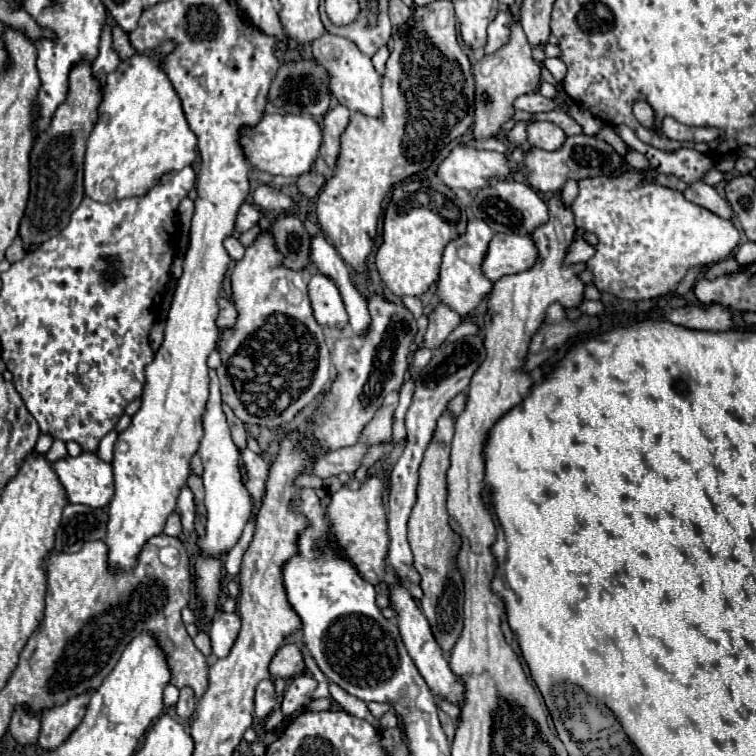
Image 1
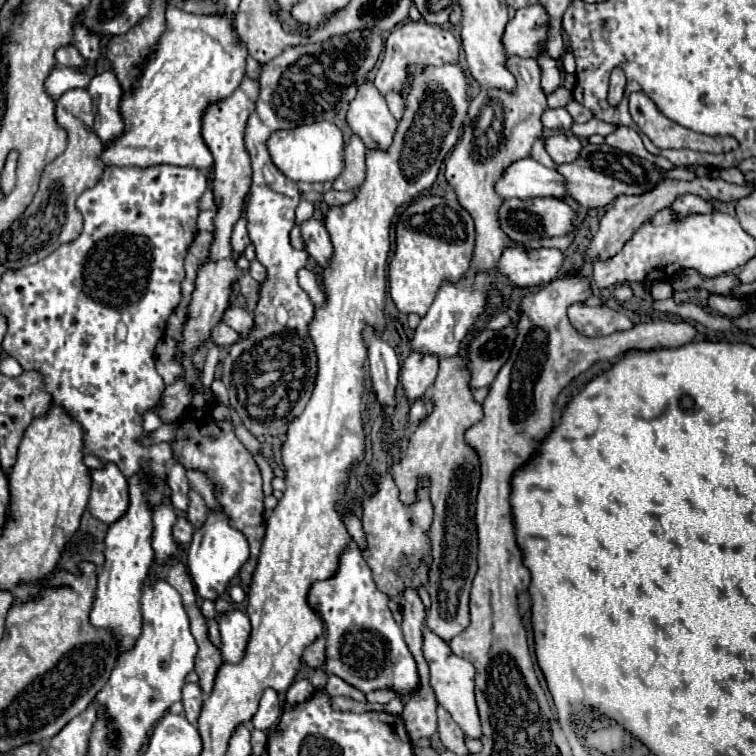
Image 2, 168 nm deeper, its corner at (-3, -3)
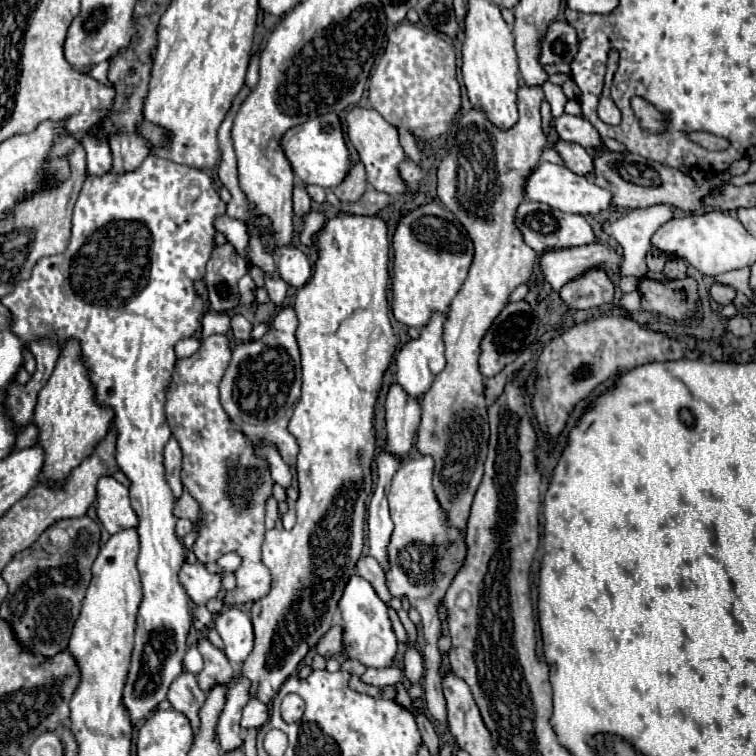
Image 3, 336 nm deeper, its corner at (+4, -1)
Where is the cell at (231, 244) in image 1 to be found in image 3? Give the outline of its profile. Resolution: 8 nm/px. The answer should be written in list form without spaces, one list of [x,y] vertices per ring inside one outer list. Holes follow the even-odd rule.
[[[277,272],[265,274],[265,288],[267,288],[271,300],[277,306],[285,306],[285,300],[287,300],[287,284],[283,282],[283,278]]]

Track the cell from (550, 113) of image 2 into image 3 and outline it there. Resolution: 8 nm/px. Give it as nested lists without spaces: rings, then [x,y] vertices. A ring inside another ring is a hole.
[[[563,114],[561,118],[555,118],[555,130],[557,130],[561,140],[577,142],[583,148],[593,148],[595,152],[605,150],[601,134],[597,132],[597,128],[591,122],[587,122],[585,118],[581,118],[581,116]]]

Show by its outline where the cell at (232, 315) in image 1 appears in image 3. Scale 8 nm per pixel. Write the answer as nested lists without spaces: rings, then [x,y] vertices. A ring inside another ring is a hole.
[[[235,314],[235,316],[231,318],[231,330],[233,330],[233,334],[235,334],[237,340],[247,342],[247,340],[251,340],[253,324],[251,324],[243,314]]]

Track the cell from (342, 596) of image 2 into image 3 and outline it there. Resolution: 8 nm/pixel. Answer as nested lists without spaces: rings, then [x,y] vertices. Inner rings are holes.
[[[353,576],[345,586],[339,610],[345,628],[345,656],[355,658],[365,666],[375,666],[375,668],[389,666],[397,652],[397,638],[393,634],[393,628],[389,626],[389,614],[385,610],[385,604],[381,602],[381,598],[377,598],[373,586],[369,586],[365,578]]]

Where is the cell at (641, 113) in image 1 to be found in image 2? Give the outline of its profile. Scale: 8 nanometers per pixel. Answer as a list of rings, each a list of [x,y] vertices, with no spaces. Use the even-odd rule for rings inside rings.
[[[634,92],[630,96],[630,114],[634,118],[634,122],[638,124],[640,132],[644,132],[654,146],[658,148],[690,148],[690,150],[698,150],[698,152],[712,152],[712,154],[720,154],[720,152],[730,152],[738,146],[738,142],[730,136],[706,136],[706,134],[700,134],[700,132],[692,132],[676,122],[672,122],[670,118],[666,118],[658,108],[656,104],[642,92]]]

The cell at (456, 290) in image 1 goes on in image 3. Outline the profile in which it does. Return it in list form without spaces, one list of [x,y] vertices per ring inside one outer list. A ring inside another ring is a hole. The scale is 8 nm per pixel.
[[[433,314],[429,324],[421,328],[421,338],[407,342],[397,356],[397,384],[403,388],[403,392],[407,396],[411,396],[415,400],[423,398],[423,394],[431,388],[435,376],[445,368],[443,322],[445,322],[445,318],[441,314]]]

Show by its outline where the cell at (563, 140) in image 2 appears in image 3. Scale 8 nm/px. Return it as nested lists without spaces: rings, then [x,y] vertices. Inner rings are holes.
[[[557,140],[553,148],[561,154],[569,170],[573,170],[579,176],[587,176],[587,178],[593,176],[593,156],[583,146],[577,146],[575,142]]]

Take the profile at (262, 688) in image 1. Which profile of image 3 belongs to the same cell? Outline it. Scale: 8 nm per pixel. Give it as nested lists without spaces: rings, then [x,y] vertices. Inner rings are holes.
[[[251,698],[247,706],[243,708],[243,718],[241,718],[241,728],[261,728],[269,720],[269,708],[259,702],[257,698]]]

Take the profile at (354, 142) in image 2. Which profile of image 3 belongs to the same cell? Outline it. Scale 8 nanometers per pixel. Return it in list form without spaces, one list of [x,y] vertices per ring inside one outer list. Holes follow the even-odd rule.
[[[355,164],[345,182],[341,182],[341,186],[333,188],[333,194],[341,200],[341,202],[357,202],[367,188],[367,172],[363,168],[363,164]]]

